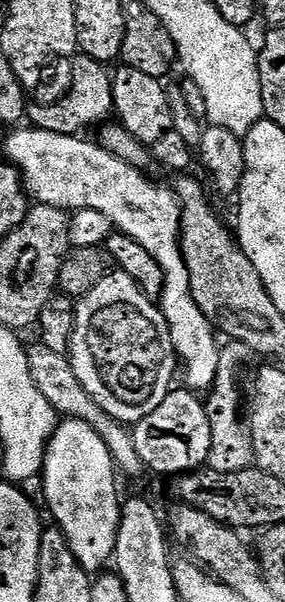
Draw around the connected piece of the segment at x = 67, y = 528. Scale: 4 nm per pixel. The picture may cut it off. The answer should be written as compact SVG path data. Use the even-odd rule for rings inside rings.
M67 418L56 425L54 436L51 437L47 445L47 452L44 458L44 464L41 471L41 483L43 482L43 494L45 496L47 506L52 516L56 520L56 522L54 523L59 527L62 533L66 535L68 540L70 540L70 547L72 548L74 555L77 556L78 562L81 564L83 568L85 568L87 573L90 574L100 573L105 568L103 566L106 563L108 565L114 557L117 532L119 531L119 524L122 518L121 497L119 498L119 494L117 492L116 479L118 480L117 467L114 462L112 454L109 452L108 445L105 444L104 440L101 439L101 436L97 435L97 432L93 431L91 425L86 424L86 422L82 420L82 418Z

